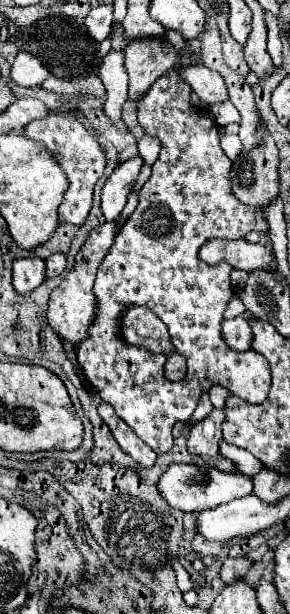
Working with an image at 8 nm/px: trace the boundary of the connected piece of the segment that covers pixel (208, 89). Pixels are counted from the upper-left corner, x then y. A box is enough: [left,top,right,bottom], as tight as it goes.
[184,63,228,105]

